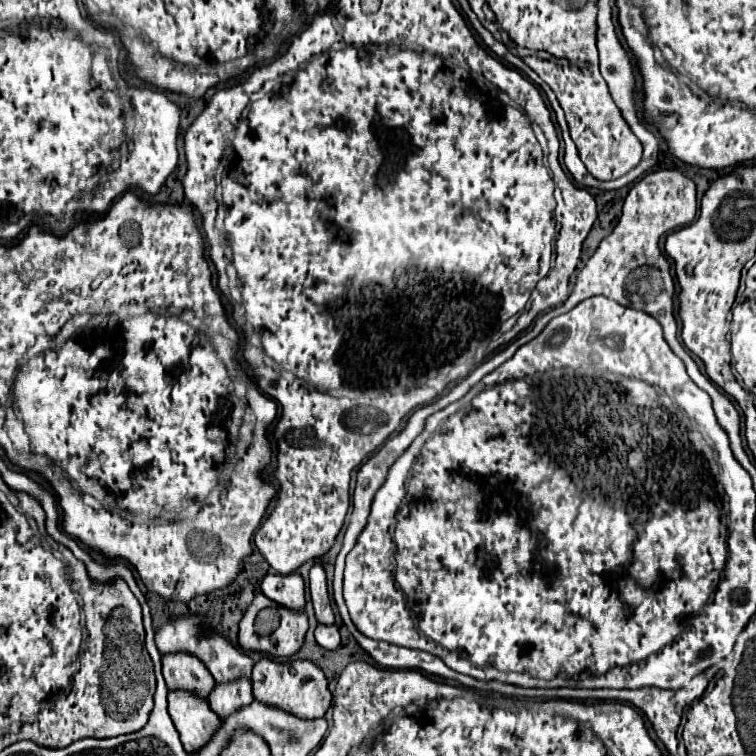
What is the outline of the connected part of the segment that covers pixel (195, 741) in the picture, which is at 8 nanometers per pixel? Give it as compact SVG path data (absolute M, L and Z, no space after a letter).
M169 692L169 714L187 754L195 754L207 746L213 738L211 734L221 726L219 716L215 716L207 702L185 692Z

